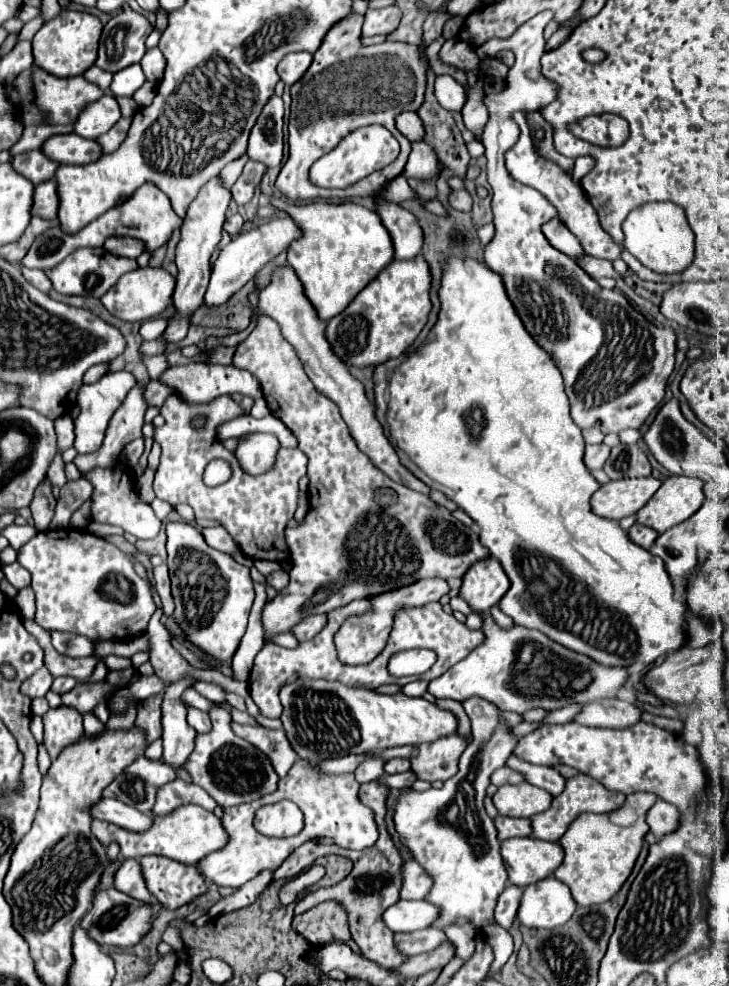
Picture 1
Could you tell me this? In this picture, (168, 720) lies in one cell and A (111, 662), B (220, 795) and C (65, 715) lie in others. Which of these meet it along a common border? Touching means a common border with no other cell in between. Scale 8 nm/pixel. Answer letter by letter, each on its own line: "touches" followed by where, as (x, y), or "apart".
A: apart
B: touches (191, 751)
C: apart

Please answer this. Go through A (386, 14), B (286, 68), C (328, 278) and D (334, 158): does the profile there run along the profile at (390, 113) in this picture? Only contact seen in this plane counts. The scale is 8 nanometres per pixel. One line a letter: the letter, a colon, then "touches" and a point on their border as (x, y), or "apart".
A: touches (361, 25)
B: touches (304, 72)
C: touches (323, 200)
D: touches (352, 132)

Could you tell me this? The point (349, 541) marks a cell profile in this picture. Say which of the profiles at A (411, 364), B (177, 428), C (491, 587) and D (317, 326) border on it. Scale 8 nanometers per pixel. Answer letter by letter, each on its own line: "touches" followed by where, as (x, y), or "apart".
A: touches (484, 544)
B: touches (287, 546)
C: touches (473, 564)
D: touches (339, 410)

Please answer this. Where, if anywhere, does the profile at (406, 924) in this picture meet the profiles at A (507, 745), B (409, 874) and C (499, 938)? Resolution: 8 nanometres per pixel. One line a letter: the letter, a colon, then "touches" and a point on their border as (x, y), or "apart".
A: touches (436, 907)
B: touches (412, 899)
C: apart

